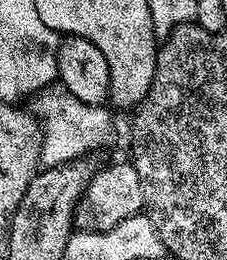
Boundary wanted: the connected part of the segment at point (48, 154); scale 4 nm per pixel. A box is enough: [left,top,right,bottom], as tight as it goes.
[31,81,111,168]

